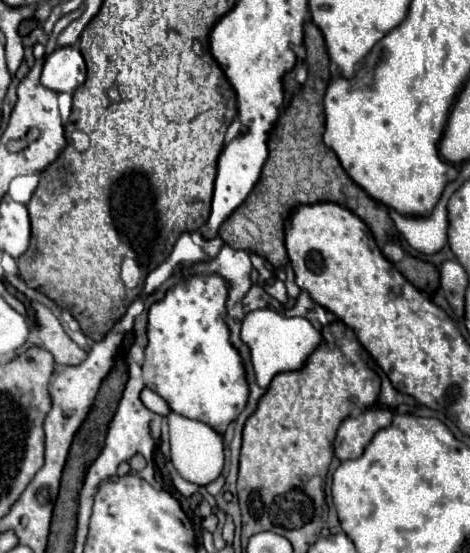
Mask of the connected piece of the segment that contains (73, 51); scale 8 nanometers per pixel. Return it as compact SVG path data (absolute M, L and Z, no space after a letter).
M56 48L44 62L42 84L56 92L74 92L86 80L86 62L78 48Z

